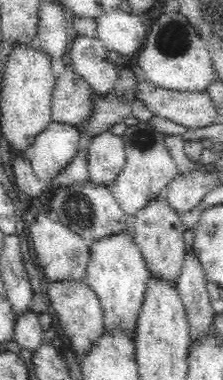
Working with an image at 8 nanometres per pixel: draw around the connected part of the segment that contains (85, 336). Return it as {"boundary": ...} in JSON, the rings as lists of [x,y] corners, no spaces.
{"boundary":[[[87,283],[49,284],[49,303],[55,311],[57,325],[61,333],[67,337],[73,353],[79,361],[83,360],[97,345],[103,335],[103,310],[97,296],[91,292]]]}

